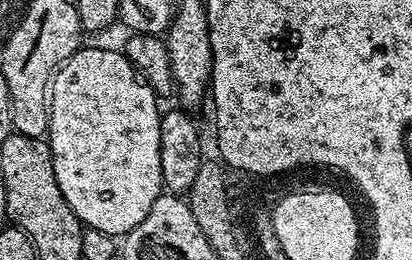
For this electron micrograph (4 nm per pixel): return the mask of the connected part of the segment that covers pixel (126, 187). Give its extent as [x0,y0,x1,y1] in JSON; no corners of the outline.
[48,45,164,237]

